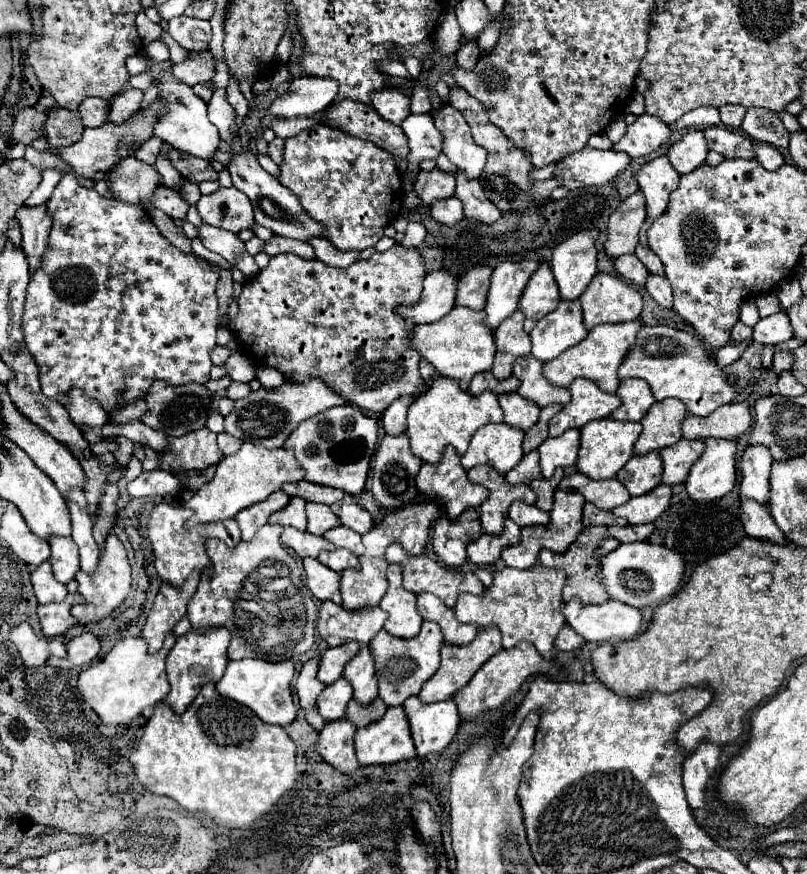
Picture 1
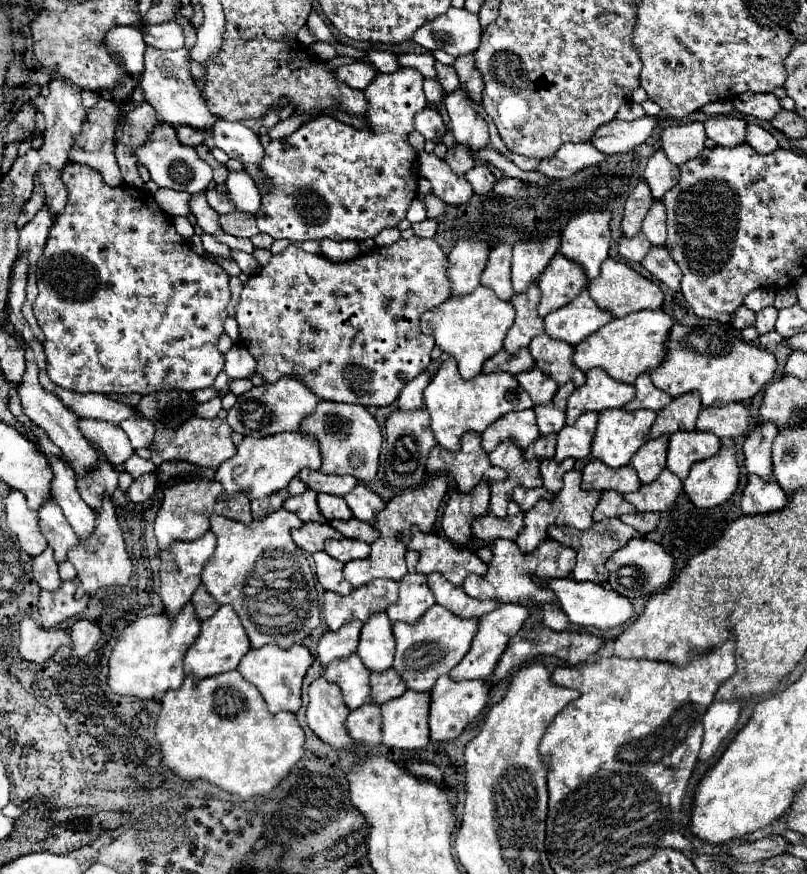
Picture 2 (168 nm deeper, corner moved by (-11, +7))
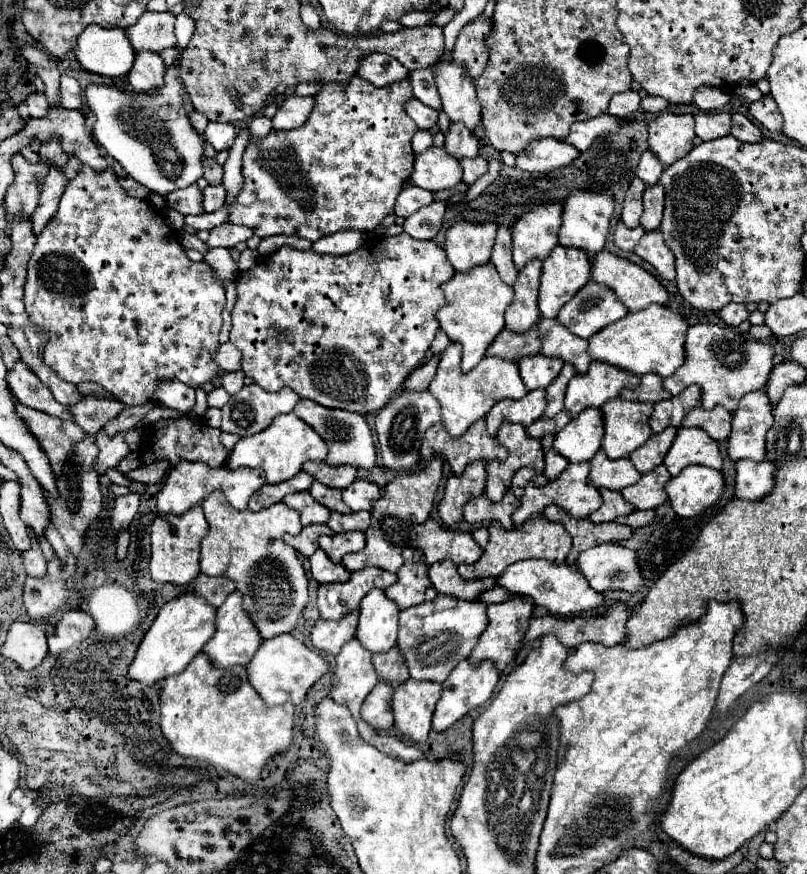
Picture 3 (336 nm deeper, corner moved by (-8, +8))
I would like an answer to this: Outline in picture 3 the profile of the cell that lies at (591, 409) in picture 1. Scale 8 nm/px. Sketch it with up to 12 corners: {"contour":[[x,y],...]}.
{"contour":[[591,363],[565,393],[565,411],[575,419],[587,407],[635,389],[637,375]]}

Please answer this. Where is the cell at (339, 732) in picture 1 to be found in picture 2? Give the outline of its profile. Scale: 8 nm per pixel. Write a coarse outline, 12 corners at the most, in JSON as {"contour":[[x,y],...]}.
{"contour":[[380,706],[352,710],[346,728],[366,746],[380,744]]}

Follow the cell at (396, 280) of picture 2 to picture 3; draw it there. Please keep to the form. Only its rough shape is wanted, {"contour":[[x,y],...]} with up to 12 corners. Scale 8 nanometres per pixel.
{"contour":[[433,241],[287,245],[237,273],[265,391],[373,413],[455,275]]}

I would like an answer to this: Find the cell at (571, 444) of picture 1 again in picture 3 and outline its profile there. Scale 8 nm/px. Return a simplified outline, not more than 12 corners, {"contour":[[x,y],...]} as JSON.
{"contour":[[585,409],[555,435],[553,449],[571,463],[601,447],[603,417]]}

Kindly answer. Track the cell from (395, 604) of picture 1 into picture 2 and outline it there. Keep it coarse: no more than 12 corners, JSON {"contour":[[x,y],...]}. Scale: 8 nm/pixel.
{"contour":[[406,552],[408,572],[398,602],[386,608],[392,622],[416,622],[436,602],[420,554]]}

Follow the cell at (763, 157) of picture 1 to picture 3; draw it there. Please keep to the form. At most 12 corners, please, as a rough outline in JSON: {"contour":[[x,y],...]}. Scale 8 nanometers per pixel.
{"contour":[[733,113],[731,135],[759,143],[761,129],[741,113]]}

